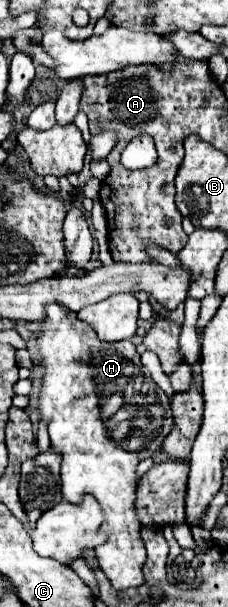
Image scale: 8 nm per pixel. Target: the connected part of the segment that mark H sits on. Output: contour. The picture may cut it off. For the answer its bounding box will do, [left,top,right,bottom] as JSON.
[36,304,172,590]

